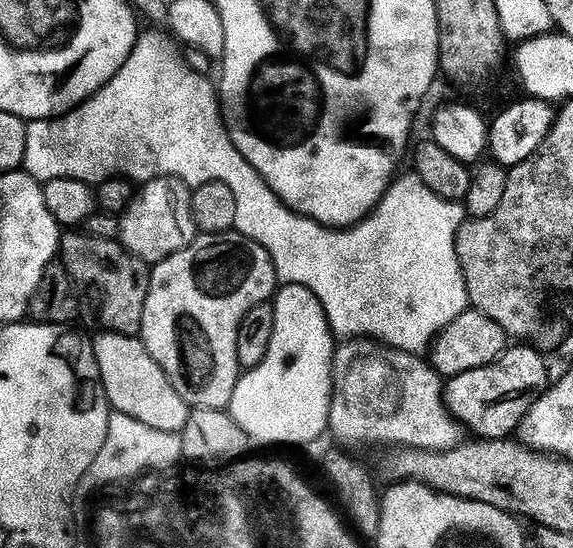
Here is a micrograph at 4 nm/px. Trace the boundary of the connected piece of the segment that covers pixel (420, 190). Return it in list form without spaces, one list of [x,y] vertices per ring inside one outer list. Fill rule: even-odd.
[[[143,30],[139,34],[124,61],[124,65],[120,65],[120,69],[116,69],[114,76],[95,95],[89,95],[83,103],[79,103],[77,107],[71,107],[69,111],[55,118],[32,119],[27,122],[26,136],[24,137],[24,157],[22,158],[22,167],[25,171],[39,181],[55,179],[56,177],[72,177],[91,185],[97,184],[103,179],[115,177],[125,177],[131,181],[145,181],[155,179],[157,175],[170,175],[174,179],[179,179],[180,182],[191,189],[204,185],[208,181],[220,181],[224,185],[228,185],[228,189],[232,189],[232,198],[236,201],[236,221],[233,230],[239,231],[240,234],[252,241],[256,241],[266,250],[274,266],[275,276],[282,283],[304,285],[304,289],[313,293],[316,301],[320,301],[320,305],[324,309],[331,335],[342,341],[363,337],[377,339],[379,343],[385,343],[387,347],[395,347],[401,351],[425,352],[433,343],[438,330],[444,325],[448,325],[448,321],[452,321],[452,317],[456,317],[462,311],[467,310],[468,307],[466,282],[462,276],[454,248],[456,233],[464,222],[463,204],[453,199],[440,197],[432,189],[428,189],[428,185],[424,185],[424,181],[419,175],[407,173],[407,175],[399,174],[391,179],[389,187],[382,195],[382,200],[359,223],[352,223],[349,227],[328,227],[317,223],[314,219],[296,213],[288,205],[284,205],[284,201],[280,201],[280,197],[266,184],[264,177],[260,177],[260,173],[256,169],[252,169],[252,165],[248,165],[248,161],[242,156],[240,149],[236,149],[224,122],[223,112],[220,110],[220,99],[216,94],[215,84],[213,87],[207,76],[197,75],[188,67],[176,46],[175,40],[165,30],[150,30],[154,31]]]

